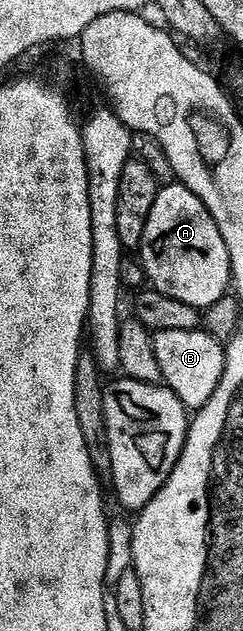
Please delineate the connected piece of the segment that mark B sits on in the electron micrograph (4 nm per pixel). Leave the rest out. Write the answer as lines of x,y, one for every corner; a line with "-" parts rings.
202,328
193,331
161,331
154,334
153,340
166,388
172,389
189,411
204,409
223,382
223,372
227,367
224,342
218,341
212,333

